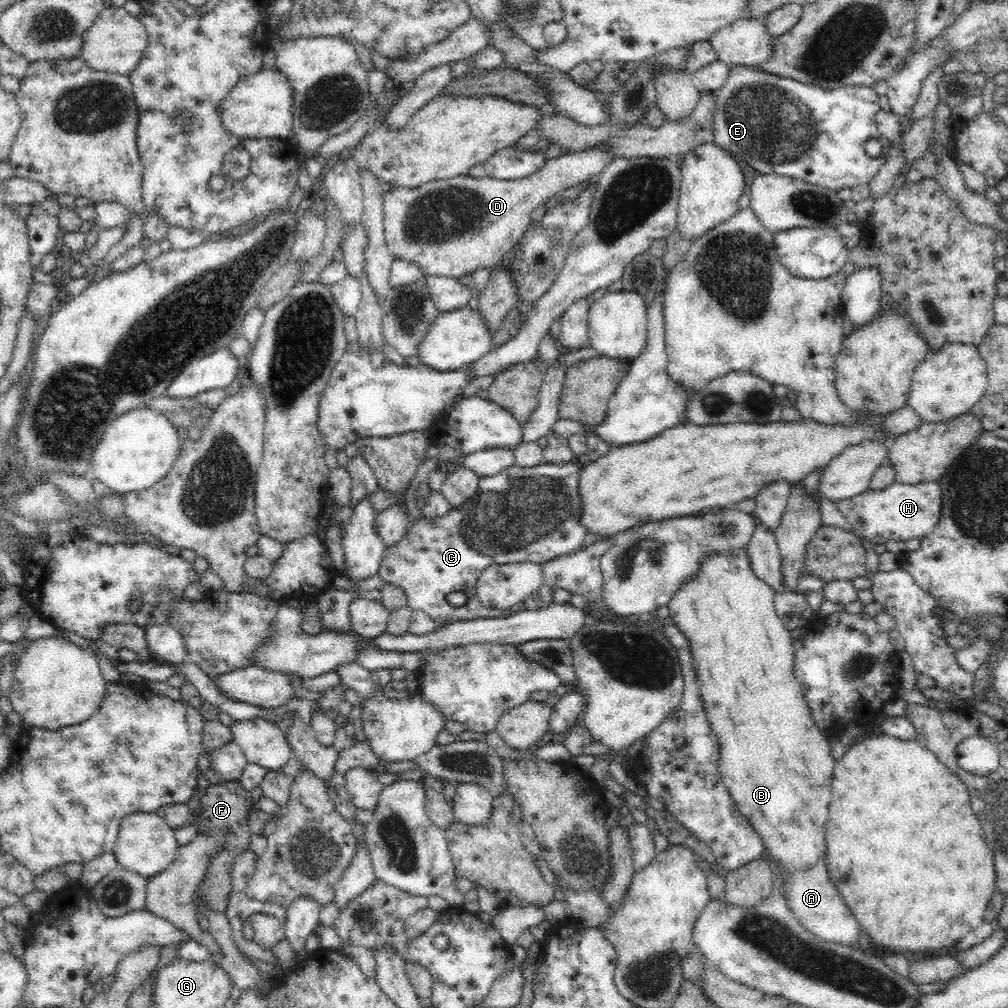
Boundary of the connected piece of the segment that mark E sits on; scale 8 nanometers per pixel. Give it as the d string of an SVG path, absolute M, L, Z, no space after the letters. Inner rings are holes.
M736 65L730 67L729 71L728 82L714 92L716 112L713 141L737 161L744 160L762 174L791 176L833 191L841 188L851 190L860 184L872 182L886 163L892 143L877 128L876 114L881 110L881 96L872 87L850 85L827 90L758 71L754 67ZM870 139L882 145L882 153L876 158L870 157L865 150L866 142Z

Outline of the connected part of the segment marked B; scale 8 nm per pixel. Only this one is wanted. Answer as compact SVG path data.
M746 547L741 549L732 549L727 553L714 553L702 562L702 568L698 572L696 578L692 578L690 582L684 583L684 586L672 596L672 602L668 604L669 617L668 621L673 623L680 631L688 637L690 642L693 665L696 669L697 683L700 695L702 696L703 706L706 712L707 721L710 729L716 735L718 744L720 745L720 758L718 760L718 770L721 779L730 796L736 803L736 808L740 814L750 821L752 828L763 841L763 856L768 860L770 871L778 869L782 877L782 892L789 887L787 876L805 871L809 866L816 864L818 860L824 860L826 854L826 840L824 840L824 832L826 832L826 820L828 820L828 804L830 804L830 782L832 782L832 770L834 770L834 758L830 756L830 745L828 738L824 735L821 728L813 719L810 708L801 691L800 683L794 676L795 654L793 640L788 631L781 622L778 613L776 613L774 605L775 591L759 580L751 570L750 560Z

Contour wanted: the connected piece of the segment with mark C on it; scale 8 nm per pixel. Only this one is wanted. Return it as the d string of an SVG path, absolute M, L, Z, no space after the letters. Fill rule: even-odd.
M545 462L536 466L509 466L494 476L479 477L479 489L462 506L450 509L444 516L421 516L410 525L402 540L385 546L377 575L388 584L404 590L407 606L412 611L422 611L436 624L436 629L457 620L474 620L480 617L506 617L520 611L540 610L552 604L551 588L540 588L524 602L506 610L484 607L476 599L476 585L480 574L490 565L532 562L548 563L558 556L576 552L582 548L589 533L581 523L582 501L579 495L578 462ZM451 593L465 593L466 602L454 608L447 600Z

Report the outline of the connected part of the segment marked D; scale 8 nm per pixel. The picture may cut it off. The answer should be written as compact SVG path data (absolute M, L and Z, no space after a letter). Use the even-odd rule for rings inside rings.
M595 147L588 148L579 152L570 152L566 153L560 158L554 158L546 162L546 166L540 167L535 173L525 176L524 178L518 180L498 180L488 175L484 177L474 178L470 175L455 176L451 179L446 180L431 180L416 187L400 187L396 186L390 189L387 193L384 192L383 199L383 209L384 209L384 233L386 234L386 242L388 245L388 250L392 256L397 256L402 260L409 260L410 262L415 262L422 274L427 277L456 277L462 276L462 274L471 274L474 270L479 268L496 268L504 258L504 254L509 252L522 238L522 235L526 233L526 230L529 228L529 225L533 222L530 219L532 212L536 210L539 206L545 204L550 197L554 197L558 192L566 190L572 186L580 184L580 182L585 182L586 180L591 180L592 178L597 178L598 175L616 159L616 155L606 149L606 147Z

